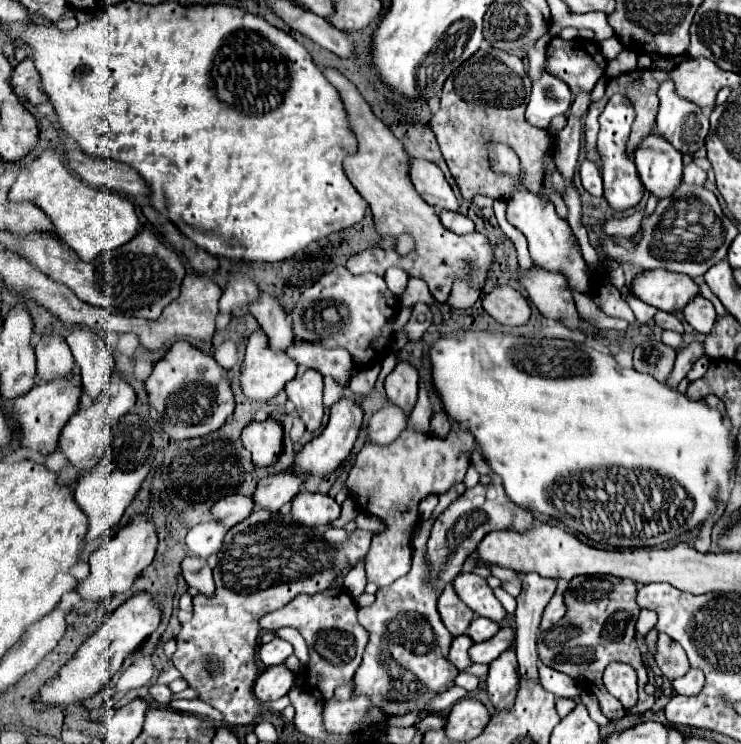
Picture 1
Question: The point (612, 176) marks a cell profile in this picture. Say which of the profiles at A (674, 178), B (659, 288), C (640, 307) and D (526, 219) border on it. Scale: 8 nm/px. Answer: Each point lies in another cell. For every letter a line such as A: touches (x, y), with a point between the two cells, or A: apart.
A: touches (637, 174)
B: apart
C: apart
D: apart

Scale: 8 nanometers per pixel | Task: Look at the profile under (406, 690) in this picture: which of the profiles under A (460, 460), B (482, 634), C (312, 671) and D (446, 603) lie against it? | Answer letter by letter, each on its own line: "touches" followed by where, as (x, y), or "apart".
A: touches (407, 572)
B: apart
C: touches (365, 644)
D: touches (442, 619)

